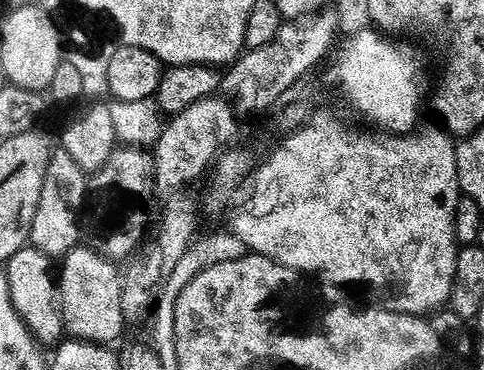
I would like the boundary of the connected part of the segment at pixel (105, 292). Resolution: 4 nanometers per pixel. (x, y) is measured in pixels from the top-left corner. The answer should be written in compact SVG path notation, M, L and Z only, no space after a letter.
M84 243L59 262L58 304L60 318L64 321L64 333L77 341L89 341L93 345L111 346L126 329L122 315L122 273L113 262L103 257L95 248L87 249Z

